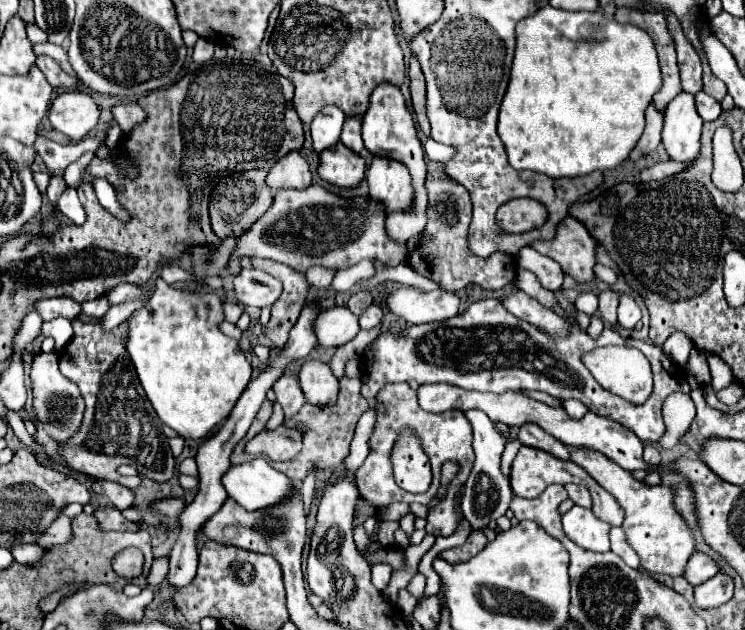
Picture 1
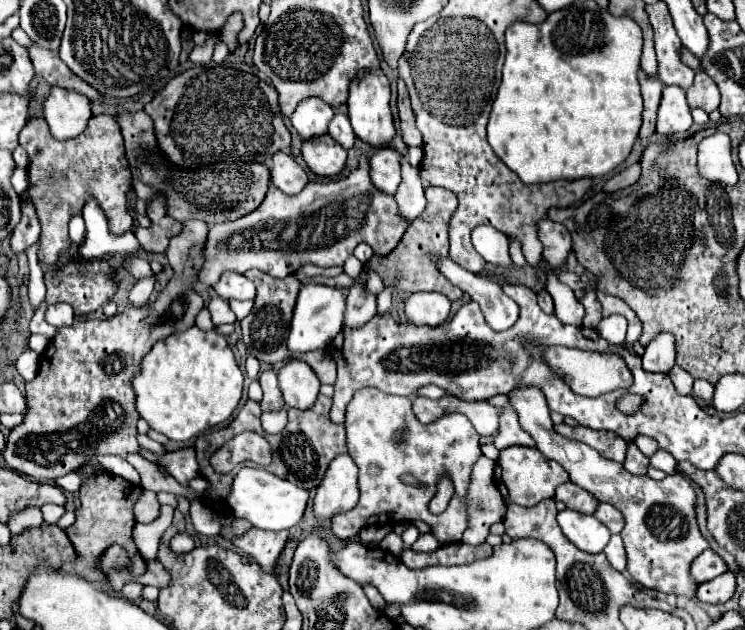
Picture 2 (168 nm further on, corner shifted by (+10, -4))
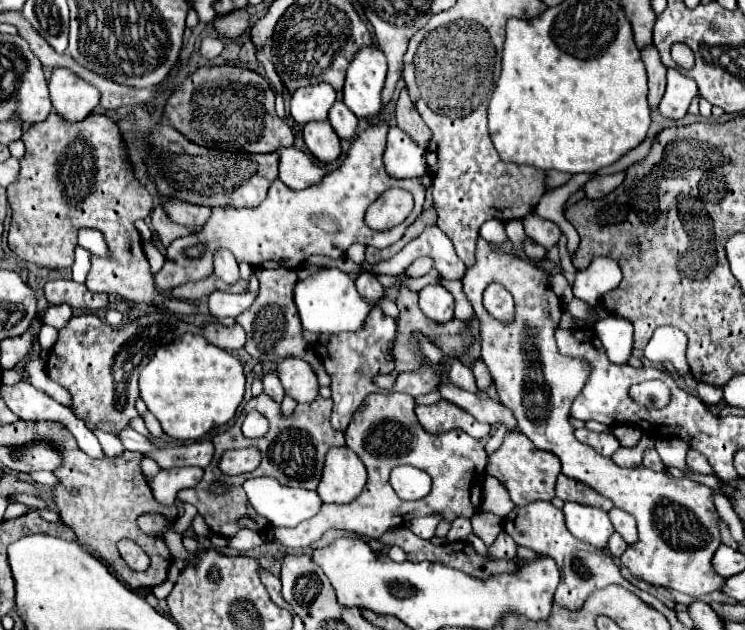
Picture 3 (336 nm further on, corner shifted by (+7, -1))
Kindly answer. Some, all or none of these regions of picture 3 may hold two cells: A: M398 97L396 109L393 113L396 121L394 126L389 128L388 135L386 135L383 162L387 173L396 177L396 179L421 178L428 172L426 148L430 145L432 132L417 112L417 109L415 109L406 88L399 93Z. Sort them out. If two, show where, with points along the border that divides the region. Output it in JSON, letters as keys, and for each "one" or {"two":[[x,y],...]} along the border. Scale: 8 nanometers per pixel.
{"A":{"two":[[395,124],[410,136],[425,149]]}}

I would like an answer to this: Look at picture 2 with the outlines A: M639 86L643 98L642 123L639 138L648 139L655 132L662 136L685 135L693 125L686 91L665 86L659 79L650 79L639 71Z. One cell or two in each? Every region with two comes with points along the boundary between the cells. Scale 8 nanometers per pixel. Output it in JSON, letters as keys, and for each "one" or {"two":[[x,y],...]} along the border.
{"A":{"two":[[663,85],[657,107],[655,130]]}}

